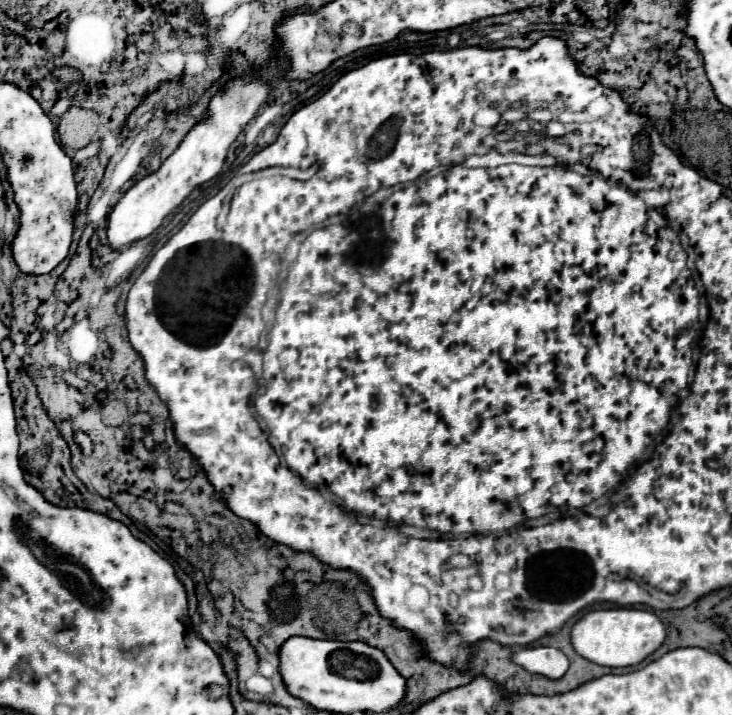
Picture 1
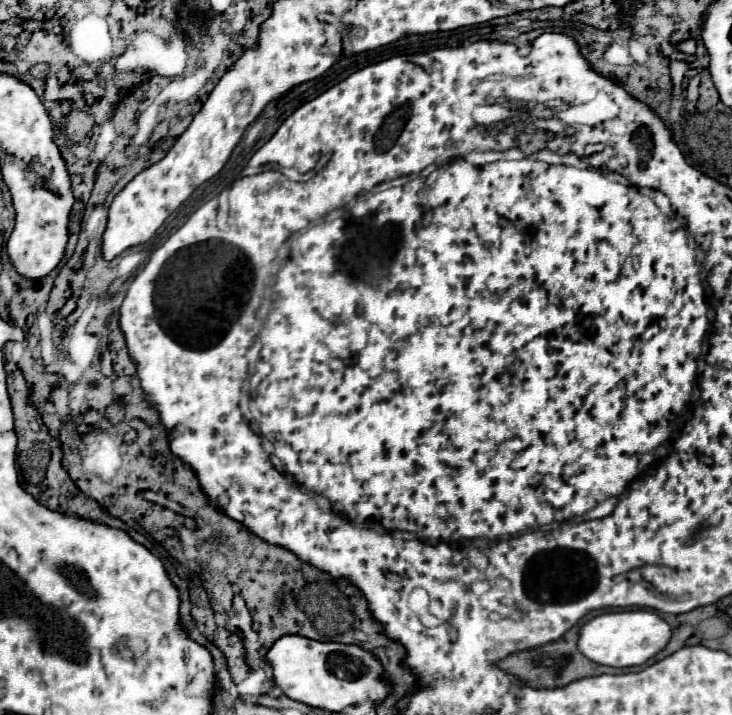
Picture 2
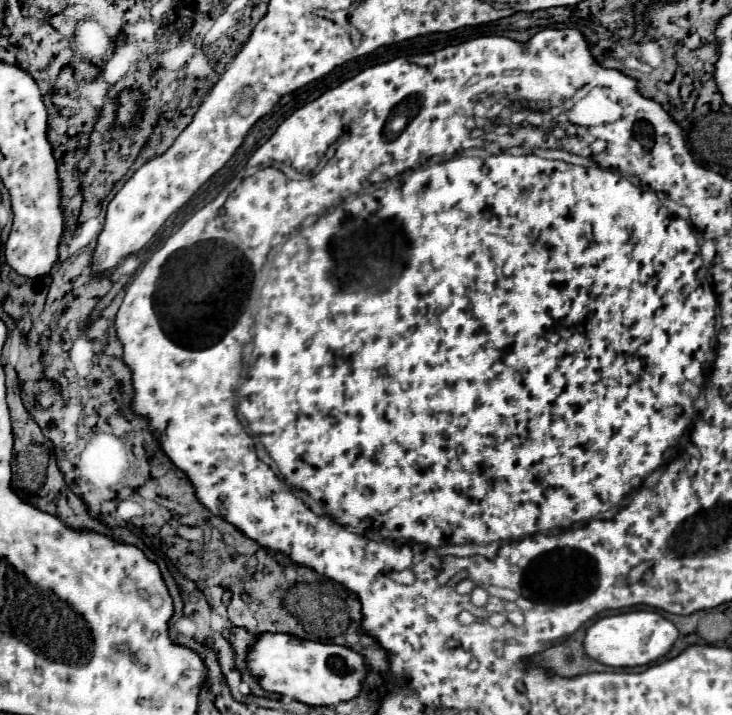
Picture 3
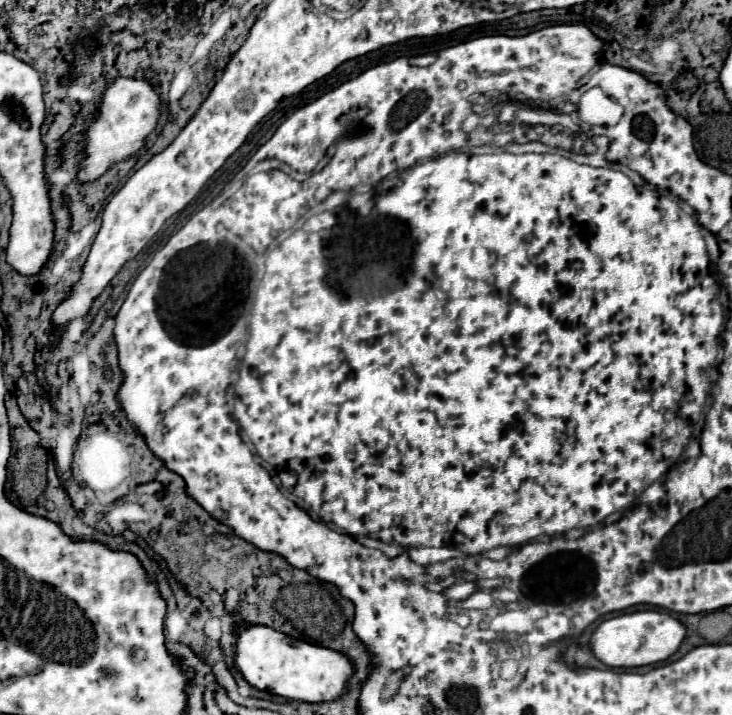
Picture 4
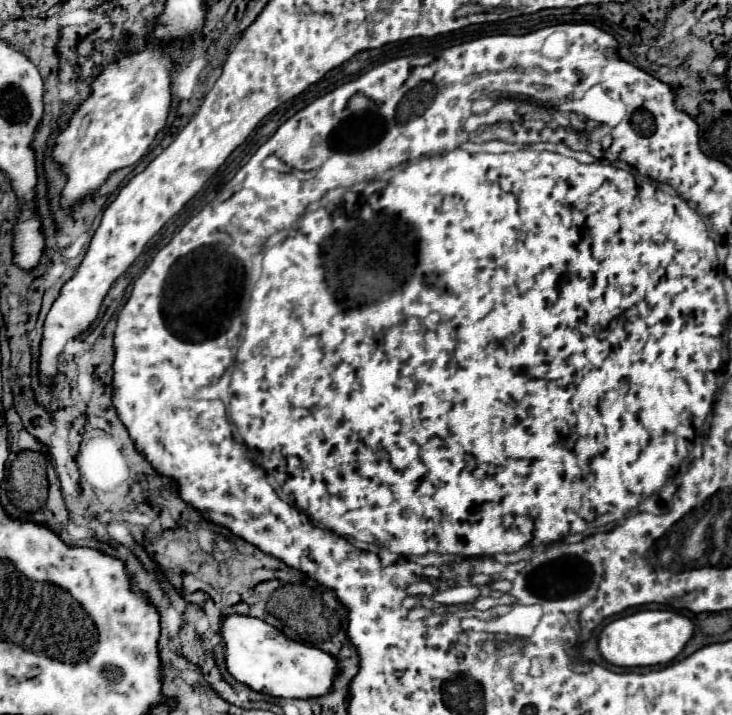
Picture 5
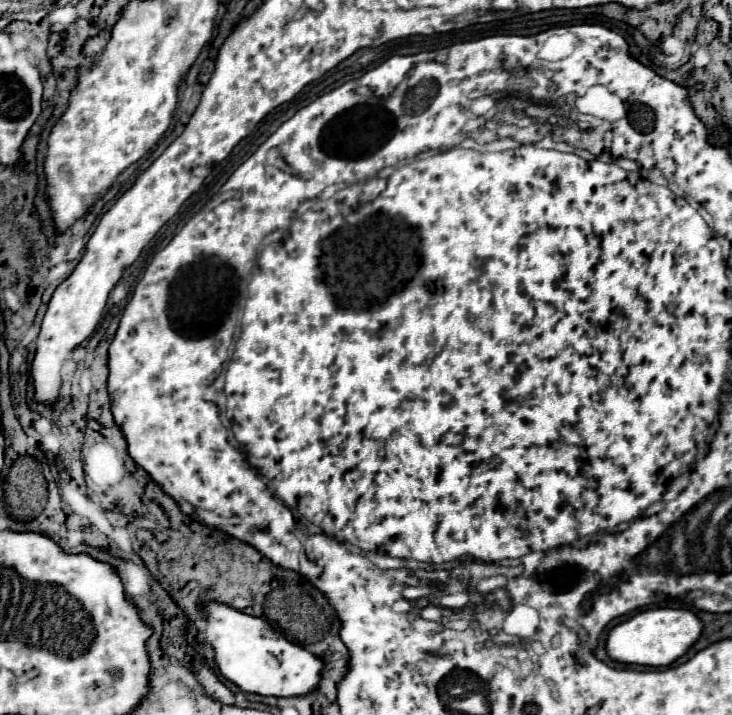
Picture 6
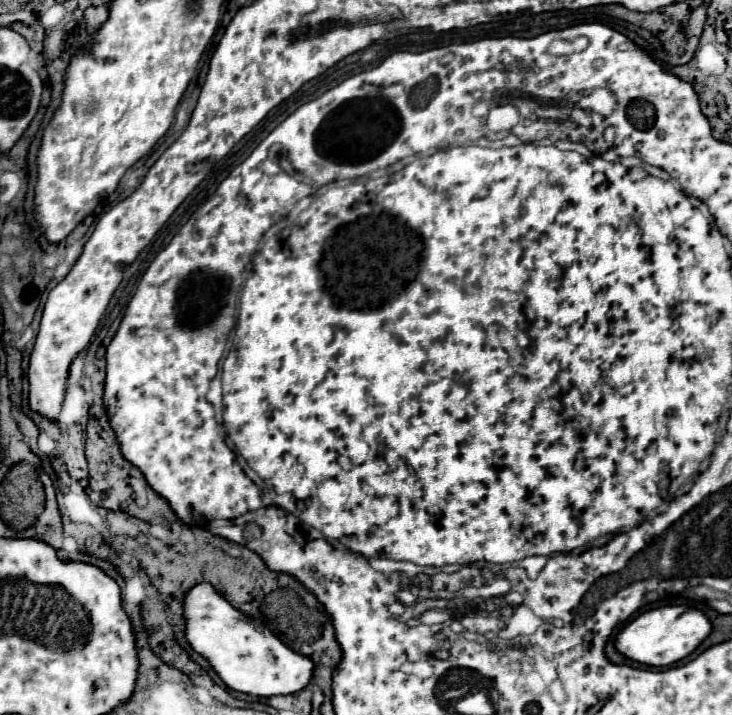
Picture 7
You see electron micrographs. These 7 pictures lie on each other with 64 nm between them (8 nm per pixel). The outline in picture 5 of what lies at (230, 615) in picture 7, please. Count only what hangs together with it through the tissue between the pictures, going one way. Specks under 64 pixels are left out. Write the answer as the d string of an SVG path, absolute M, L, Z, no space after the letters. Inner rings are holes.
M228 616L222 628L226 642L226 666L228 672L242 684L256 692L264 692L276 698L318 698L332 690L334 680L340 674L338 660L314 646L286 638L274 626L250 616Z

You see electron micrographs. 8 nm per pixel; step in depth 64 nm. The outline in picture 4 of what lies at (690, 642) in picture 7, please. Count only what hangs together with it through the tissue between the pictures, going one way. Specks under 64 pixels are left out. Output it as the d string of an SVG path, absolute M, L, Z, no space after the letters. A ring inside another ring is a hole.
M658 610L628 612L600 622L590 636L592 654L610 668L636 668L666 660L672 656L686 636L686 628L670 614Z

